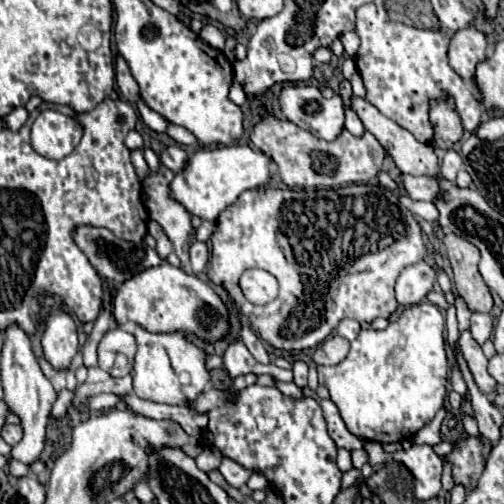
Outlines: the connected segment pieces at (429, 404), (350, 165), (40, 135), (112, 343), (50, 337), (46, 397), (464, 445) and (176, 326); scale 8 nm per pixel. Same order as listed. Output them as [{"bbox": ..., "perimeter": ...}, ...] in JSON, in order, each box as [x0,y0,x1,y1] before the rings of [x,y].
[{"bbox":[318,304,450,444],"perimeter":[[[414,304],[404,308],[400,318],[390,322],[384,330],[362,328],[358,338],[352,342],[348,356],[340,364],[318,366],[320,384],[328,388],[332,402],[338,406],[344,424],[354,436],[380,444],[400,442],[404,438],[412,438],[428,422],[432,422],[444,402],[450,370],[444,348],[444,326],[446,320],[434,304]]]},{"bbox":[250,114,386,188],"perimeter":[[[264,114],[262,122],[254,126],[250,140],[256,150],[264,152],[278,166],[280,180],[290,188],[340,188],[350,184],[366,184],[378,176],[386,156],[386,150],[370,132],[362,138],[354,138],[344,130],[338,140],[326,142],[294,122],[276,120],[268,114]]]},{"bbox":[32,110,82,160],"perimeter":[[[49,110],[32,124],[32,146],[44,158],[60,160],[78,146],[82,132],[74,116]]]},{"bbox":[98,328,136,376],"perimeter":[[[122,328],[108,330],[98,344],[98,364],[110,376],[126,376],[132,372],[136,354],[134,336]]]},{"bbox":[42,312,78,372],"perimeter":[[[60,312],[60,314],[48,316],[46,330],[42,336],[42,348],[44,348],[44,358],[56,370],[66,372],[70,368],[72,358],[78,354],[76,324],[70,314]]]},{"bbox":[2,324,56,466],"perimeter":[[[12,324],[4,334],[4,348],[2,348],[2,384],[4,384],[4,402],[8,402],[8,408],[20,418],[20,426],[24,430],[22,440],[12,448],[12,458],[20,460],[26,466],[32,466],[40,454],[44,452],[46,442],[46,424],[50,408],[56,400],[56,390],[48,382],[48,378],[42,374],[38,360],[32,352],[30,338],[24,330],[20,330],[16,324]]]},{"bbox":[448,438,490,488],"perimeter":[[[466,438],[454,444],[454,450],[448,454],[452,462],[454,482],[464,484],[466,488],[474,488],[480,478],[486,458],[490,452],[490,442],[486,438]]]},{"bbox":[114,262,230,342],"perimeter":[[[168,262],[148,268],[130,280],[126,280],[114,294],[114,318],[122,326],[126,322],[136,322],[148,332],[184,332],[202,342],[218,342],[230,332],[228,308],[222,298],[204,284],[198,276],[186,274]]]}]

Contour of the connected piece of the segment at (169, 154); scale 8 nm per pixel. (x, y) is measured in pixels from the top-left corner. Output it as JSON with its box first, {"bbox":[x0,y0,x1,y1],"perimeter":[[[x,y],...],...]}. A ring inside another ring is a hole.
{"bbox":[160,146,188,174],"perimeter":[[[168,146],[168,148],[164,148],[164,150],[160,152],[160,164],[168,166],[174,174],[184,168],[186,158],[188,158],[188,154],[186,154],[180,146]]]}

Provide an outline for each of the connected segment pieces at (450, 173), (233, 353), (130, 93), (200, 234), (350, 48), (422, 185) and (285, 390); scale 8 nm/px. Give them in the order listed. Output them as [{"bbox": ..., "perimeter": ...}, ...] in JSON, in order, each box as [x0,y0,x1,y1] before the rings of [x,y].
[{"bbox":[440,150,462,182],"perimeter":[[[448,150],[444,160],[442,160],[442,164],[440,164],[440,176],[444,180],[448,180],[448,182],[454,182],[460,166],[462,166],[462,160],[460,160],[458,152],[456,150]]]},{"bbox":[224,340,274,378],"perimeter":[[[238,340],[236,344],[230,344],[226,354],[224,354],[224,368],[228,372],[230,378],[238,378],[244,374],[272,374],[272,366],[274,364],[260,364],[252,358],[252,354],[248,352],[248,348],[242,344],[242,340]]]},{"bbox":[116,56,140,104],"perimeter":[[[122,56],[116,58],[116,84],[122,92],[122,96],[130,102],[130,104],[136,104],[140,100],[140,92],[138,92],[138,84],[136,80],[132,78],[130,74],[130,68],[126,64],[126,60]]]},{"bbox":[196,220,216,242],"perimeter":[[[204,220],[196,229],[196,238],[198,241],[206,242],[216,230],[216,223]]]},{"bbox":[339,31,360,57],"perimeter":[[[355,31],[343,33],[339,39],[341,40],[345,53],[350,57],[355,57],[360,46],[360,39]]]},{"bbox":[402,174,440,202],"perimeter":[[[402,174],[402,178],[404,178],[404,188],[412,200],[436,202],[436,198],[440,198],[440,184],[436,182],[436,178],[408,176],[408,174]]]},{"bbox":[276,380,304,398],"perimeter":[[[276,380],[276,388],[278,388],[282,394],[292,396],[292,398],[302,398],[302,396],[304,396],[304,392],[302,392],[302,390],[300,390],[296,384],[286,384],[286,382]]]}]

